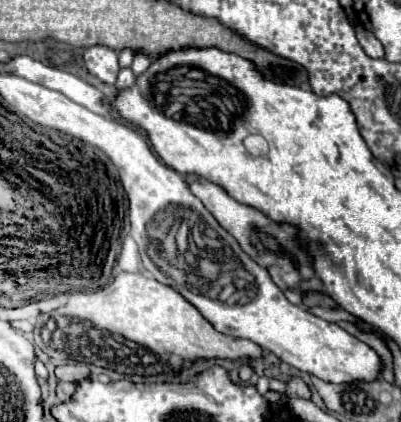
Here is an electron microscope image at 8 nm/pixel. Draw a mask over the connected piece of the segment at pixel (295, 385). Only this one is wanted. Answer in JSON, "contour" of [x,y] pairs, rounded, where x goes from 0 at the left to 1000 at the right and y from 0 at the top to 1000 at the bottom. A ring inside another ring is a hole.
{"contour":[[[726,896],[716,905],[716,938],[721,943],[756,943],[756,948],[771,948],[776,943],[776,919],[761,910],[756,896]]]}

